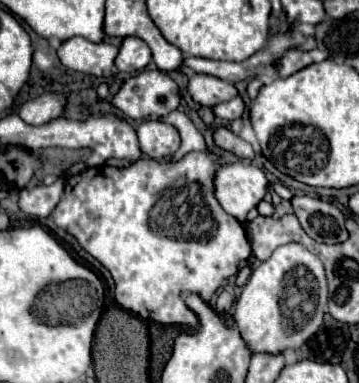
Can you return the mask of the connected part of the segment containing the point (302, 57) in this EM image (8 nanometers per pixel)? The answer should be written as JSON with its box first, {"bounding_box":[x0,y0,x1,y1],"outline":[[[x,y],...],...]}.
{"bounding_box":[275,49,313,77],"outline":[[[289,49],[283,57],[279,57],[275,61],[275,67],[277,67],[277,73],[281,77],[289,77],[289,75],[297,73],[299,69],[303,69],[303,67],[307,67],[311,63],[313,61],[311,61],[311,57],[305,51],[301,51],[301,49]]]}

